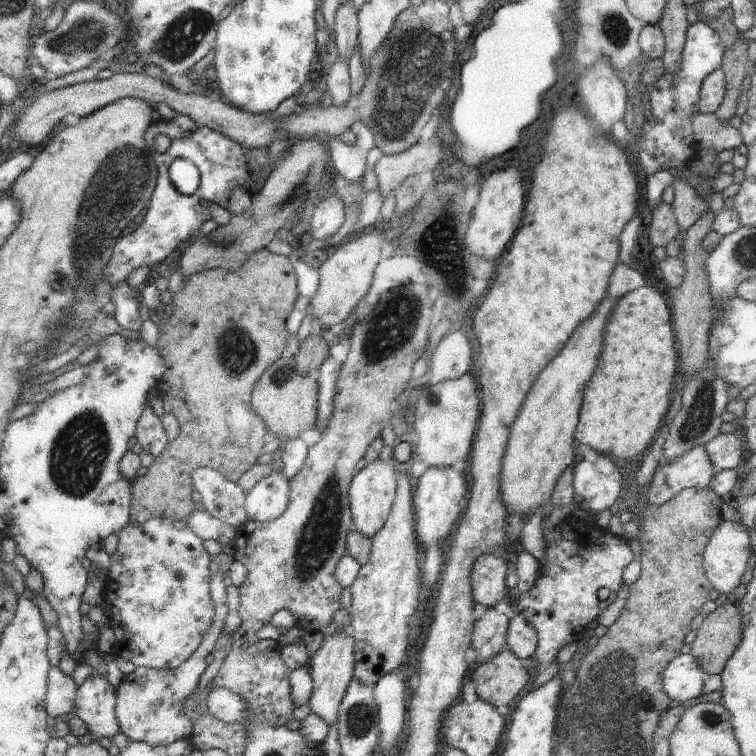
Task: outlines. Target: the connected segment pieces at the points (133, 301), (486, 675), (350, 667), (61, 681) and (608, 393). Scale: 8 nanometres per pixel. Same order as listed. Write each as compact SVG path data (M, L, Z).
M126 281L112 285L112 287L114 294L111 301L114 302L116 308L115 321L122 328L127 328L128 330L132 330L132 332L140 332L140 296L132 298L132 290Z
M505 648L496 656L493 656L489 661L478 663L478 667L471 674L471 681L474 682L476 694L480 699L493 704L495 707L502 704L502 706L513 707L519 699L520 690L530 687L528 670L522 665L521 658L518 658L510 649Z
M350 631L332 632L325 636L320 650L312 657L313 689L309 704L311 712L319 716L326 724L337 723L340 703L346 694L348 685L353 679L355 670L355 640L351 637Z
M58 666L50 667L45 696L46 712L56 720L75 710L75 696L78 683L64 674Z
M649 285L637 288L622 296L604 330L604 346L600 364L596 366L596 372L592 374L590 382L586 384L582 408L580 408L580 422L574 436L582 444L590 444L597 453L610 456L614 460L619 458L637 458L644 450L649 449L653 439L662 432L671 410L675 406L675 399L670 402L670 390L672 390L672 378L676 374L676 362L679 354L676 354L677 342L675 340L675 327L673 316L666 308L664 299L660 293Z

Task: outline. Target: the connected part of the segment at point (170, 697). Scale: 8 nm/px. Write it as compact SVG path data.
M222 570L211 575L210 594L214 603L214 620L200 646L182 666L174 670L136 667L133 673L124 675L119 688L115 689L116 716L120 730L130 741L145 742L151 745L169 745L180 739L189 739L193 733L191 718L184 713L185 701L193 693L206 670L206 656L214 650L214 644L224 631L224 621L229 612L226 604L226 578Z

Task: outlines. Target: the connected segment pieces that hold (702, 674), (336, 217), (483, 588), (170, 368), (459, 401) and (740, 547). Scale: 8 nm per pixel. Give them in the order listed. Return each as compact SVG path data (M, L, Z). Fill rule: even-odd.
M680 653L663 670L663 689L666 694L680 704L698 698L709 674L700 663L689 654Z
M332 191L327 193L324 201L314 208L309 220L310 236L316 240L334 236L344 224L344 208L345 204Z
M493 553L481 554L471 568L471 587L476 603L492 609L497 602L508 596L506 587L507 563Z
M267 249L251 254L247 261L235 271L227 271L224 269L205 270L187 278L186 284L182 285L182 290L177 292L173 297L167 297L166 311L172 312L169 320L162 320L165 322L163 330L160 330L159 339L157 342L157 351L164 359L166 370L160 377L156 386L160 392L160 397L164 402L168 402L172 406L172 414L178 419L181 431L175 440L173 440L168 447L166 447L158 456L155 456L154 462L150 467L144 469L138 476L131 481L131 509L129 514L129 522L142 524L154 517L171 518L177 521L186 523L188 517L200 510L195 508L195 502L192 499L193 482L191 479L191 472L196 467L211 466L217 471L220 471L228 480L237 483L240 477L250 468L253 467L263 454L263 446L268 438L268 430L266 428L264 419L255 413L254 407L251 405L251 398L254 387L258 382L258 378L266 372L268 366L272 366L274 362L278 361L284 356L286 340L289 334L286 330L286 319L290 316L290 312L294 310L294 302L297 299L296 292L296 273L290 263L290 257L284 255L277 255L271 253Z
M470 373L443 383L419 386L414 401L415 420L410 430L413 436L412 452L416 459L434 468L452 467L460 460L469 460L481 415L481 400L477 390Z
M737 518L731 521L720 519L703 552L703 569L706 578L720 594L732 596L734 588L740 584L740 580L748 568L748 560L752 555L747 528Z

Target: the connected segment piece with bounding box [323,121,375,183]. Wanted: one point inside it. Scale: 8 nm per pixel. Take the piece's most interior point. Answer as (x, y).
(350, 161)

